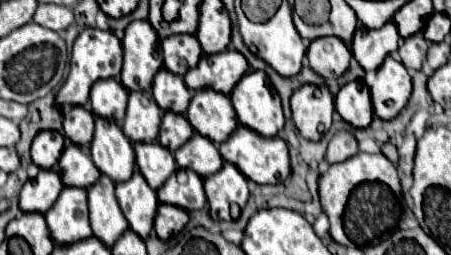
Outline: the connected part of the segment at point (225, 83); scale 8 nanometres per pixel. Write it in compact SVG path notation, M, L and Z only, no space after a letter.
M226 50L212 56L202 56L200 64L186 72L184 84L190 90L212 88L220 94L230 94L236 82L248 72L246 58L236 50Z

